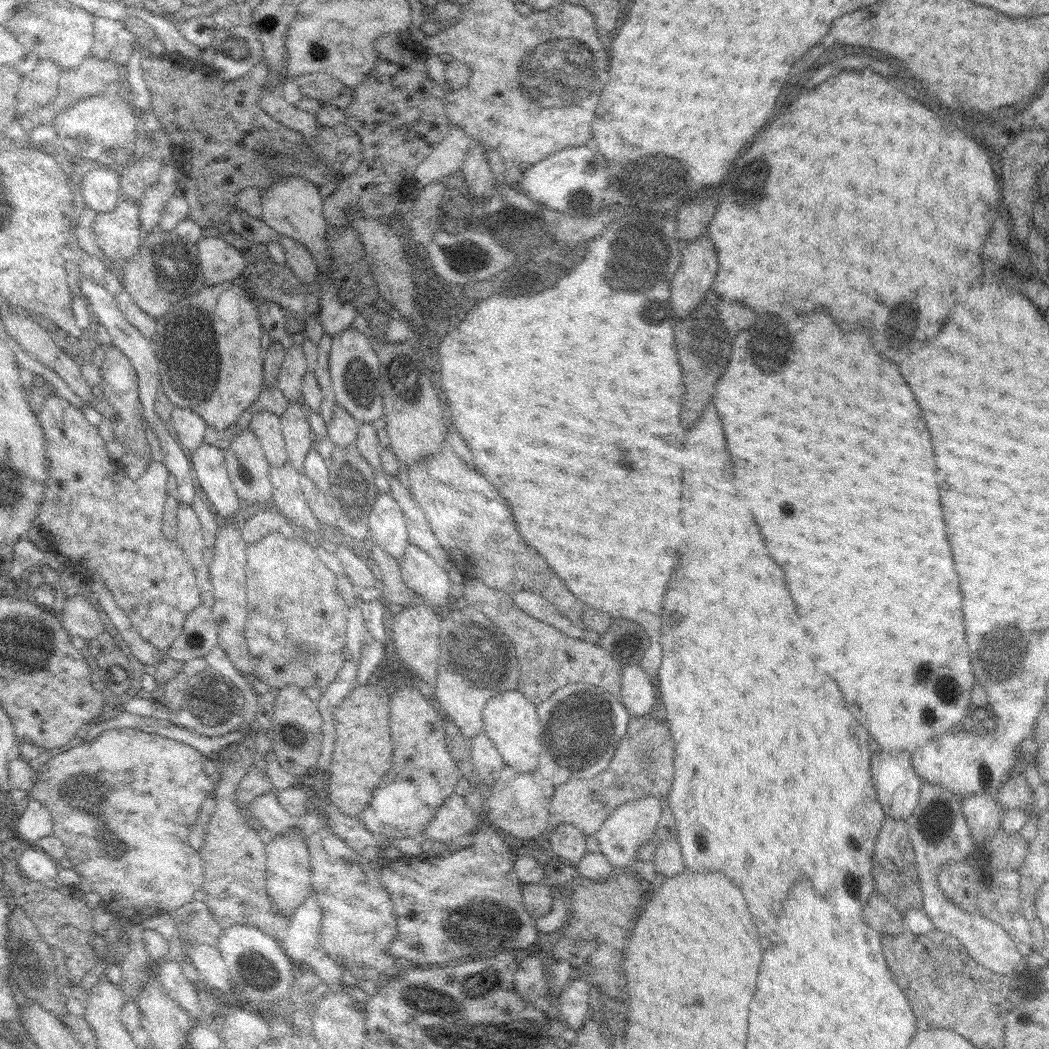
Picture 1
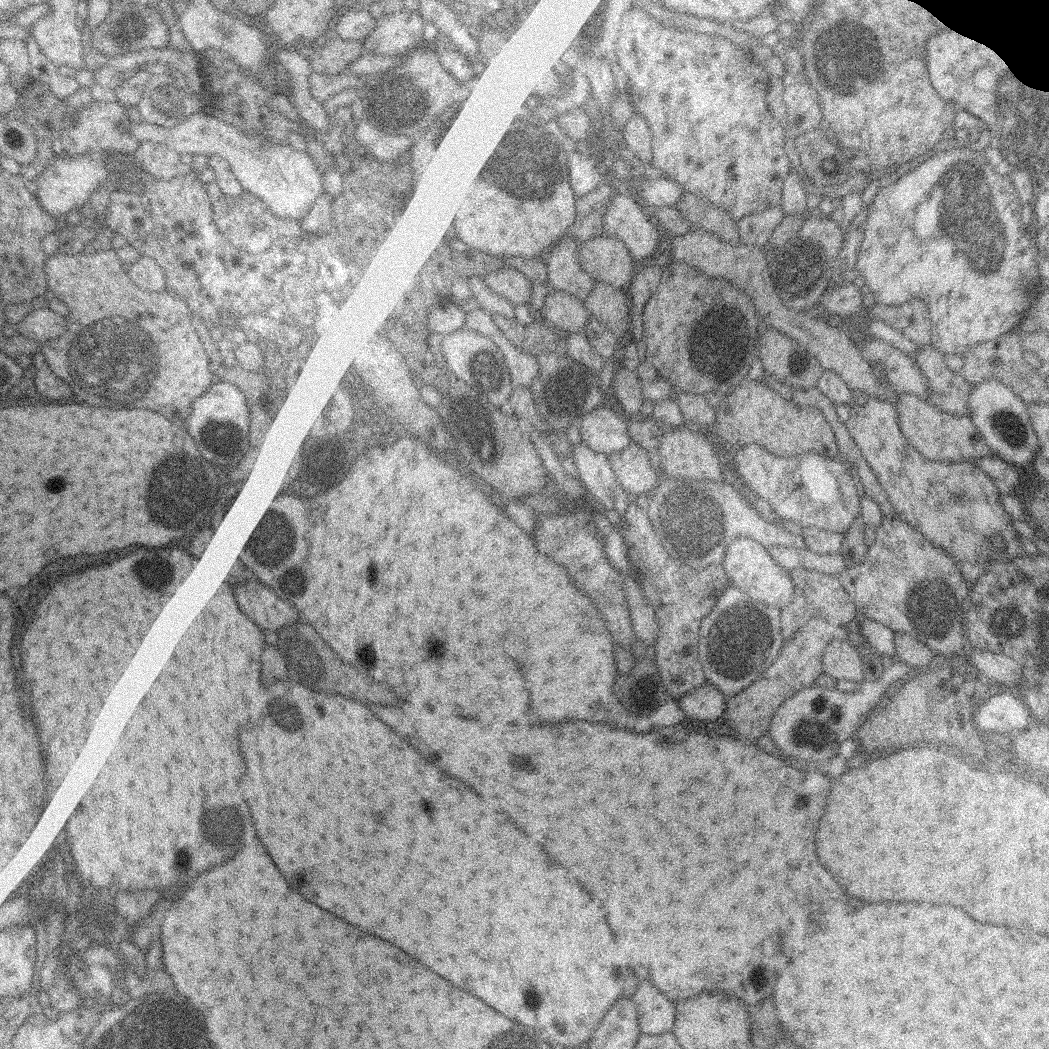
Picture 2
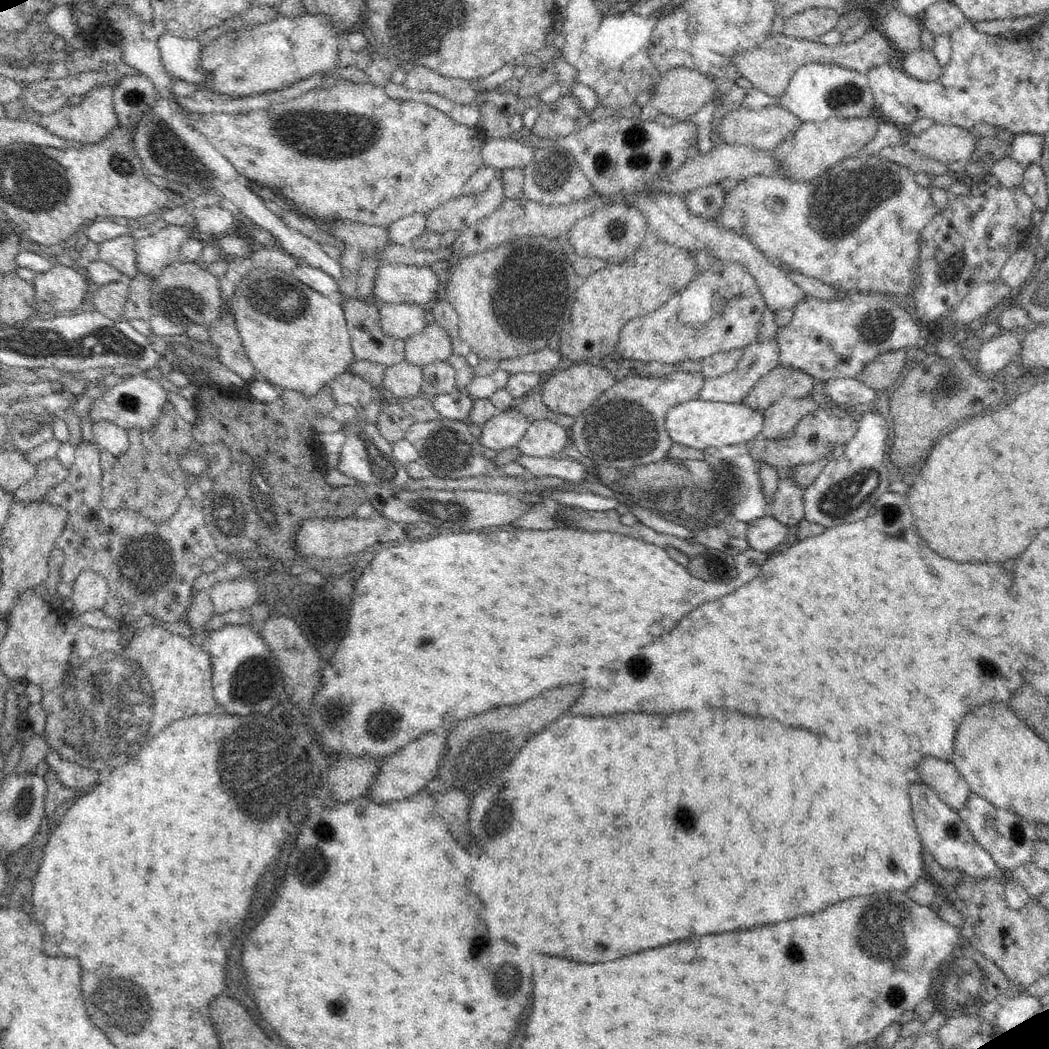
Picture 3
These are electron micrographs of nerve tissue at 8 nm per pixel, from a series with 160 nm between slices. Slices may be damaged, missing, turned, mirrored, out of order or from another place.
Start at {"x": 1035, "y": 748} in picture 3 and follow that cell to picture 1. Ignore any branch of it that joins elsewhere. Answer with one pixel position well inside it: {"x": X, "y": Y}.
{"x": 892, "y": 868}

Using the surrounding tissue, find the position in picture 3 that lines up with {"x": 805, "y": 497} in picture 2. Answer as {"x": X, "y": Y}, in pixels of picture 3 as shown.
{"x": 695, "y": 334}

